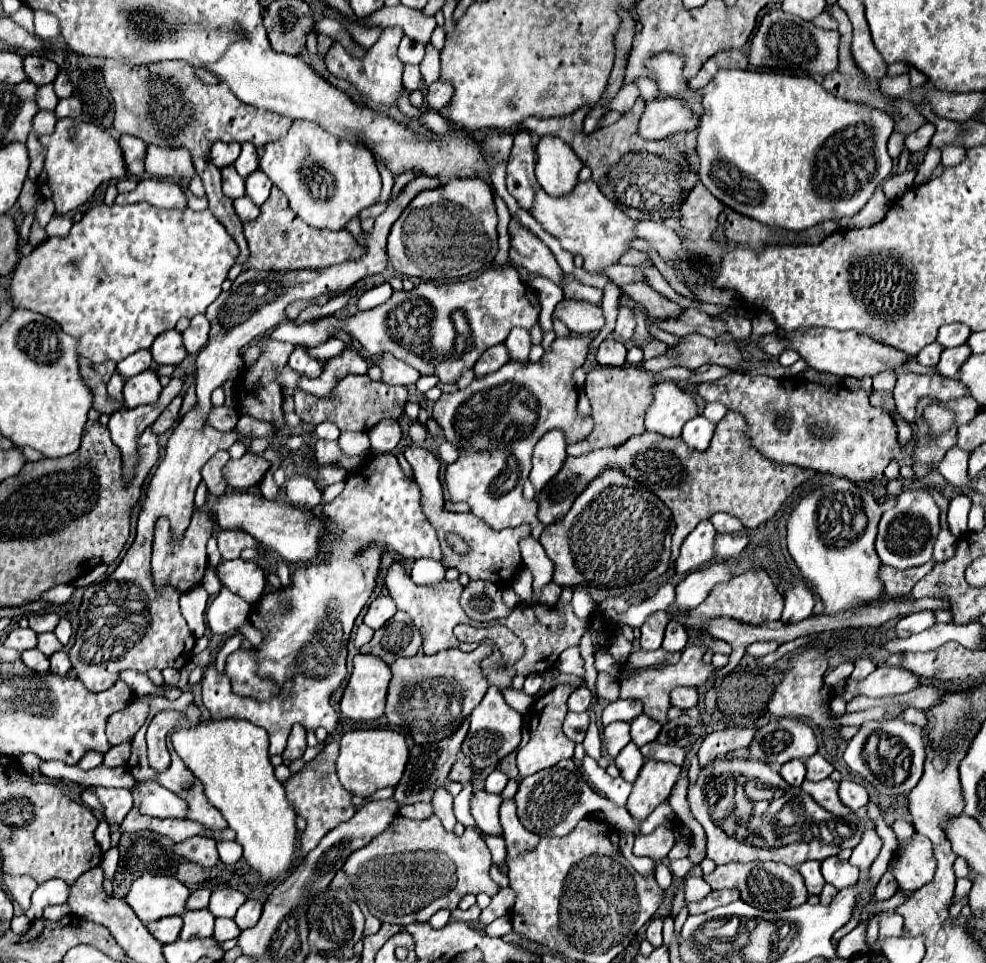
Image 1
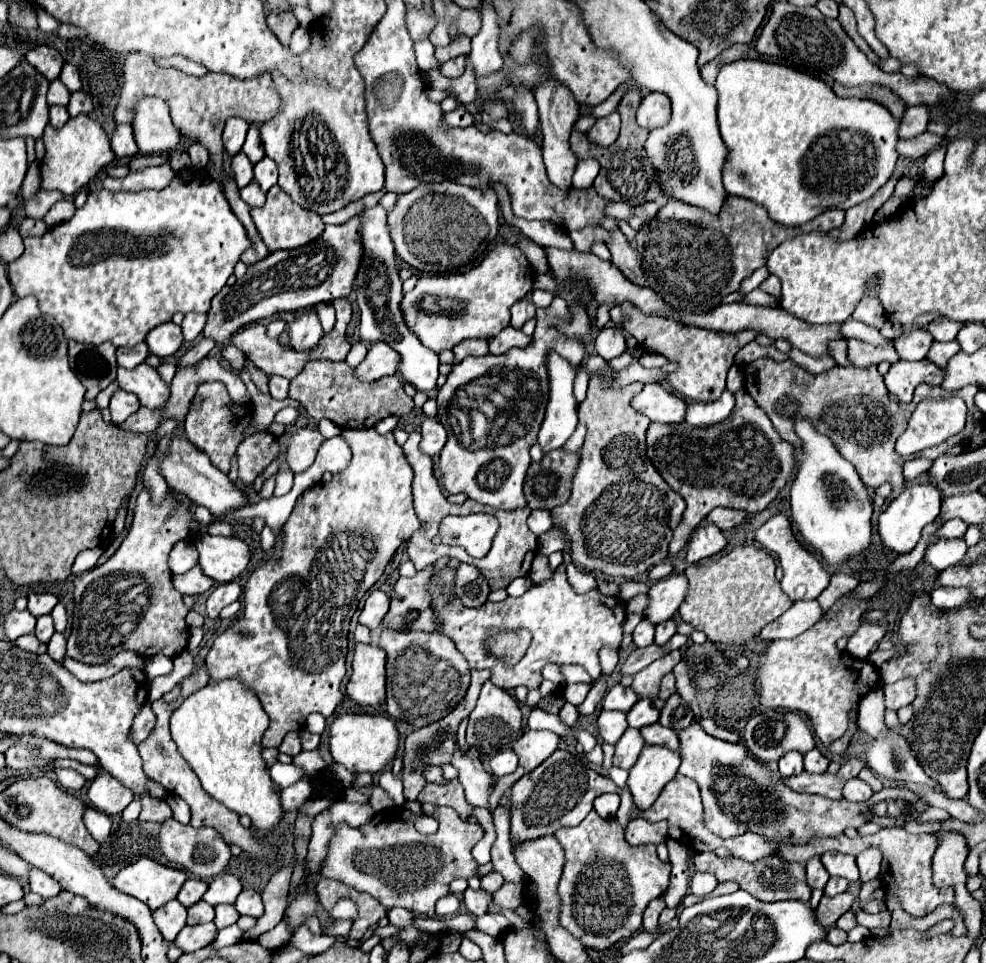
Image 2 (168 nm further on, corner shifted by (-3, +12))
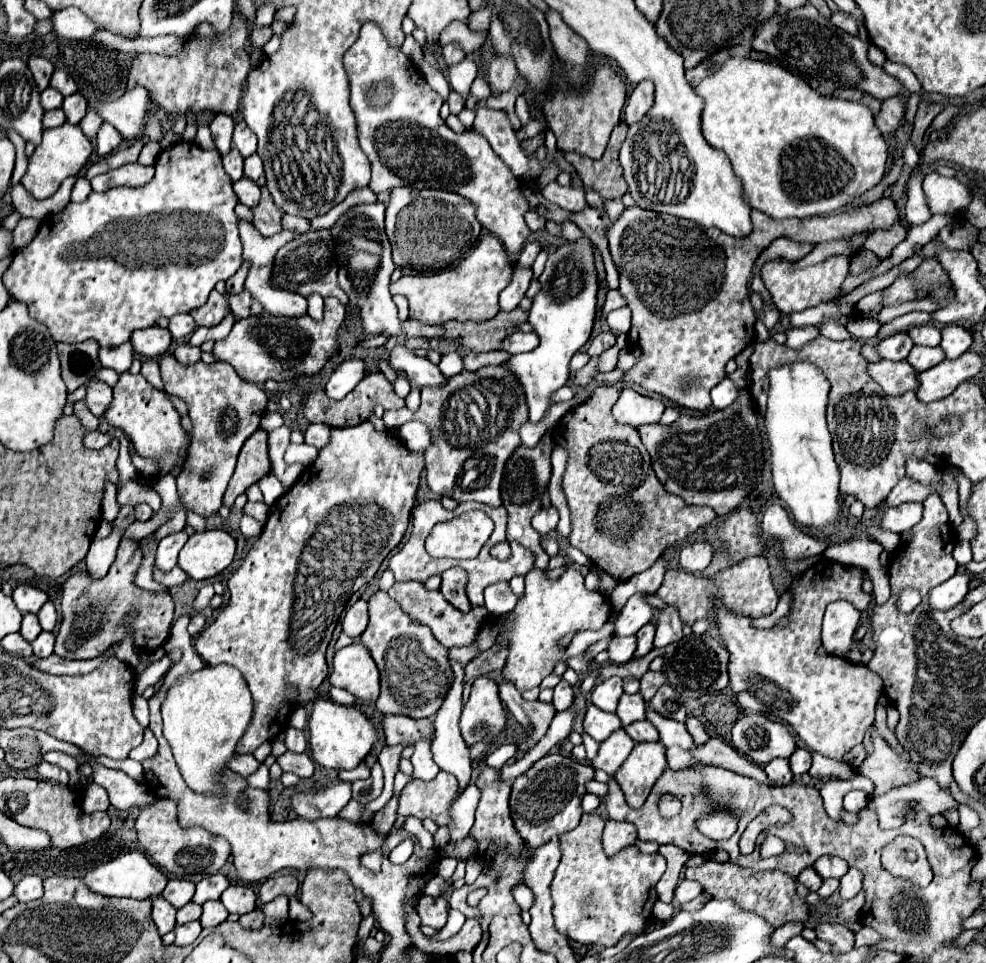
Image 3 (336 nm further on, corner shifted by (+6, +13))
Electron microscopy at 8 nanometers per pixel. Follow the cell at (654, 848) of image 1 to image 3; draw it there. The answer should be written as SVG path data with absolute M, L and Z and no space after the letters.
M607 820L605 822L605 830L603 830L603 850L607 852L607 856L617 854L619 850L623 850L625 846L631 846L637 840L637 832L635 826L629 822L615 822L615 820Z

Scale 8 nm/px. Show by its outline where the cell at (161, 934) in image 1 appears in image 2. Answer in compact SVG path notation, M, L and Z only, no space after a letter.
M174 899L174 901L168 901L166 905L162 905L160 909L156 909L152 913L152 917L154 917L154 923L158 925L162 937L170 943L180 933L180 929L186 925L186 907Z

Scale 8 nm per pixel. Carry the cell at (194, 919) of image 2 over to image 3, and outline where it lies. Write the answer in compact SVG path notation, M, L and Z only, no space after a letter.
M189 902L177 910L177 924L181 926L181 924L193 922L193 920L199 920L199 916L201 916L201 906L195 902Z

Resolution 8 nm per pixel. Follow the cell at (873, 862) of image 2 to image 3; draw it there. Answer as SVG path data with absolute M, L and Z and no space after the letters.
M849 868L849 872L841 878L841 888L839 896L841 900L851 900L859 890L861 890L861 872L857 868Z

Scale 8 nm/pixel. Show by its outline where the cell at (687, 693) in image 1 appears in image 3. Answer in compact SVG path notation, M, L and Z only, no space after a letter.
M645 672L643 674L643 678L641 678L641 696L643 696L643 700L645 702L649 702L651 700L651 696L659 690L659 686L663 686L663 682L665 682L665 674L663 672Z

